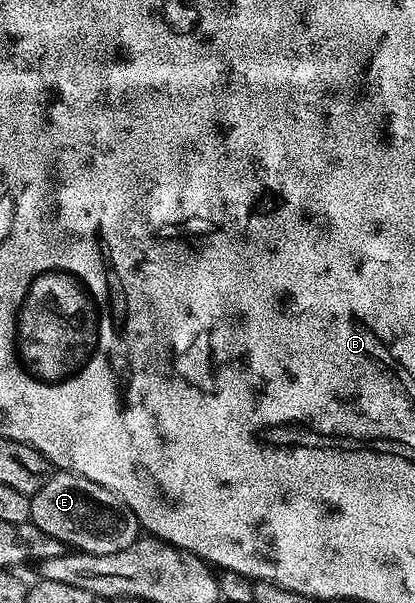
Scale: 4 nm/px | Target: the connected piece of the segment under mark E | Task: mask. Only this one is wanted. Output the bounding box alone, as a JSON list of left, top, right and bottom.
[30,470,141,554]

